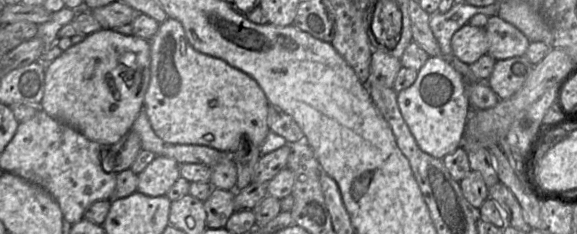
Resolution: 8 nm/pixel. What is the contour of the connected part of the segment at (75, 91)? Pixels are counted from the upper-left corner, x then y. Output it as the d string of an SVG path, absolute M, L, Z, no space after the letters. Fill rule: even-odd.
M100 29L45 65L44 93L40 108L50 117L63 122L88 140L114 145L131 127L142 110L150 80L150 42L133 35L122 35L113 29Z

